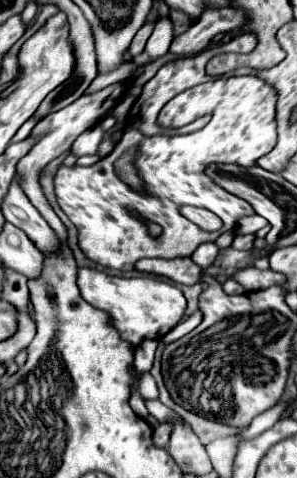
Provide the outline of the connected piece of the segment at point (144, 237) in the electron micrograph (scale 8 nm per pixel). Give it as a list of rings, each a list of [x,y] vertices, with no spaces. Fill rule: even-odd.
[[[247,75],[216,78],[216,80],[210,80],[206,84],[194,86],[190,90],[178,94],[176,98],[172,98],[160,110],[158,124],[164,126],[164,128],[178,128],[178,126],[184,126],[184,124],[188,124],[188,122],[204,116],[204,114],[209,114],[211,120],[204,128],[198,130],[198,132],[192,132],[192,134],[186,134],[186,136],[150,136],[150,138],[146,138],[136,128],[126,128],[124,134],[122,134],[122,138],[120,138],[120,142],[114,146],[114,150],[106,158],[98,160],[96,164],[92,164],[88,168],[60,166],[58,172],[56,172],[56,176],[54,176],[56,200],[58,200],[60,208],[62,208],[62,212],[76,226],[76,230],[78,230],[78,246],[86,254],[86,258],[90,258],[92,262],[96,262],[96,264],[100,264],[104,268],[112,268],[112,270],[120,270],[120,272],[134,270],[134,264],[140,258],[166,258],[166,260],[188,258],[188,256],[192,256],[192,252],[200,244],[204,244],[204,242],[216,242],[216,238],[220,234],[224,234],[228,230],[234,230],[238,226],[238,220],[242,216],[254,214],[254,208],[246,200],[242,200],[242,198],[226,192],[218,184],[214,184],[214,180],[210,180],[210,176],[206,176],[206,168],[212,162],[238,164],[238,166],[244,166],[244,168],[256,166],[256,160],[262,158],[262,156],[266,156],[274,148],[274,144],[276,144],[276,120],[274,120],[276,108],[274,106],[276,106],[276,90],[257,76]],[[134,144],[140,146],[138,156],[136,156],[136,168],[142,174],[142,178],[146,180],[152,196],[138,196],[136,192],[128,190],[128,186],[114,174],[112,162],[126,148],[130,148]],[[184,204],[200,206],[200,208],[206,208],[206,210],[214,212],[216,216],[222,218],[224,226],[218,232],[208,232],[206,234],[194,222],[190,222],[188,218],[184,218],[180,214],[180,208]],[[128,208],[134,208],[140,214],[144,214],[144,218],[160,224],[164,228],[162,236],[160,238],[152,238],[148,234],[146,226],[128,214]]]

